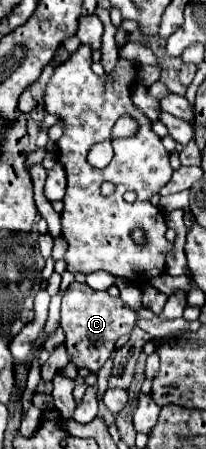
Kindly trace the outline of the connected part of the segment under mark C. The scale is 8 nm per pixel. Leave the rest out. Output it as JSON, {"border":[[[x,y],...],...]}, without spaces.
{"border":[[[71,283],[65,289],[61,303],[61,329],[65,331],[65,349],[71,363],[89,371],[99,371],[101,365],[115,353],[117,341],[131,335],[137,315],[123,305],[119,297],[111,297],[107,291],[95,291],[87,283]]]}

